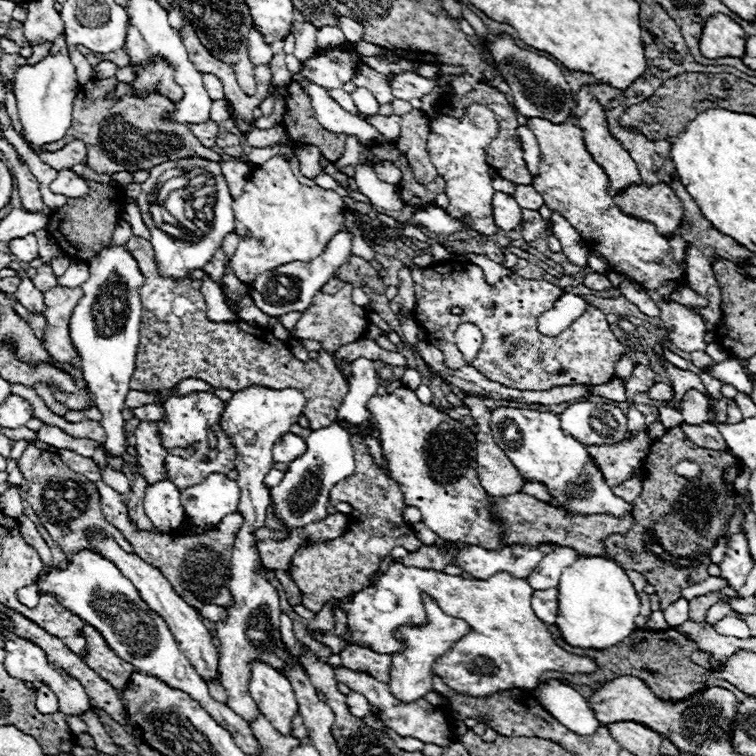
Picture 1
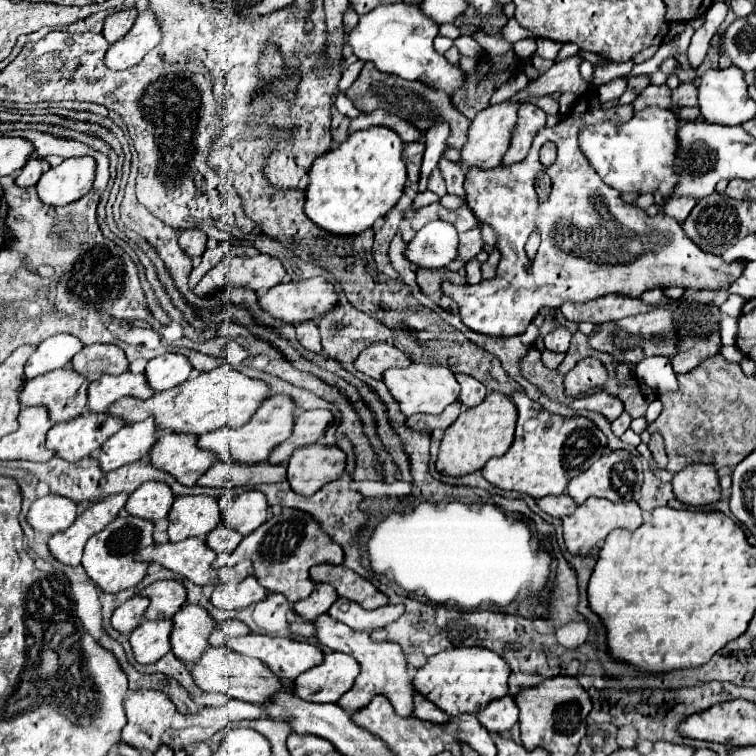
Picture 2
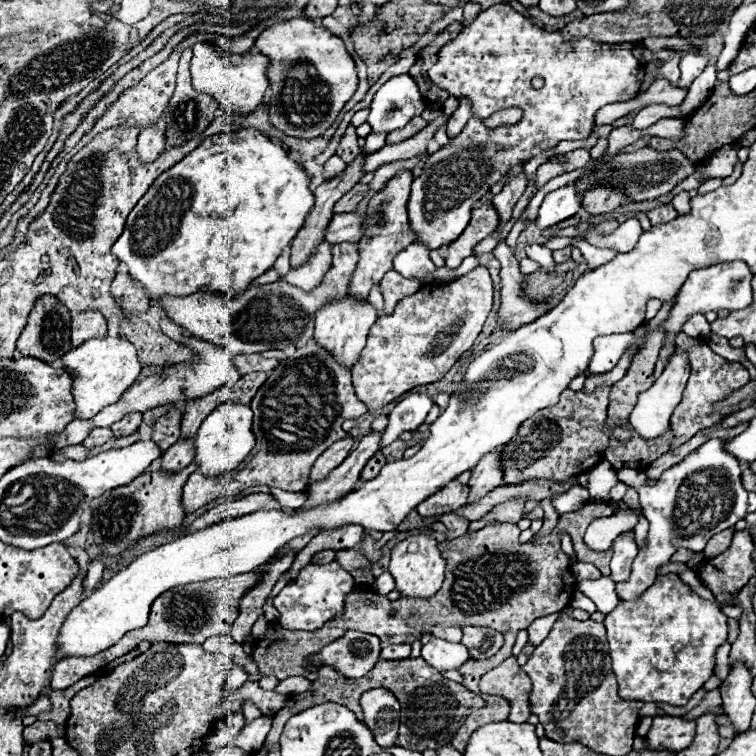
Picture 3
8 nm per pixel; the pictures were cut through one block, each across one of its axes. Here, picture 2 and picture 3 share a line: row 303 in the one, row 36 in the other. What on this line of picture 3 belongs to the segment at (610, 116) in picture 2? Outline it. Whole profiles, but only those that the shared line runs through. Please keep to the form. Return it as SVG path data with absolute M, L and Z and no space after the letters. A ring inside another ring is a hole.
M506 2L480 12L480 16L470 26L462 28L462 32L454 40L444 44L438 52L436 64L428 70L428 76L434 84L448 90L448 94L456 98L468 96L474 106L474 116L456 138L450 138L446 146L428 156L422 174L412 182L408 214L410 226L418 234L418 240L426 242L432 250L454 242L470 222L472 204L486 192L490 192L490 188L514 166L520 166L538 154L554 150L560 140L586 140L594 132L594 114L600 108L612 102L628 102L636 98L644 72L642 64L632 54L634 46L636 44L598 44L584 36L566 42L562 32L548 32L544 28L538 28L530 18L516 12ZM534 76L540 76L544 80L544 86L540 90L532 88ZM504 108L520 108L520 122L510 126L486 128L482 120Z

